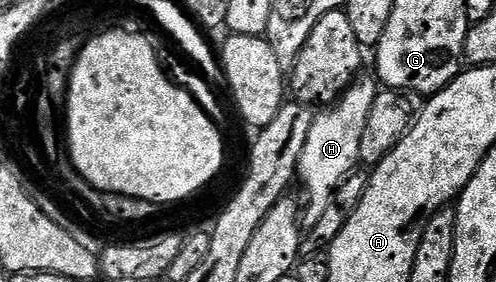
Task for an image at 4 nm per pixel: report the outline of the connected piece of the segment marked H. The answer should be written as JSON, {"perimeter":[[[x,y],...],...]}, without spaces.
{"perimeter":[[[356,79],[334,104],[316,111],[313,126],[309,126],[309,138],[305,138],[305,150],[301,150],[297,173],[298,183],[303,183],[303,188],[307,191],[307,204],[305,200],[301,208],[301,224],[304,229],[317,226],[336,190],[356,171],[360,163],[361,134],[365,130],[369,110],[373,110],[377,91],[374,79],[363,79]]]}

